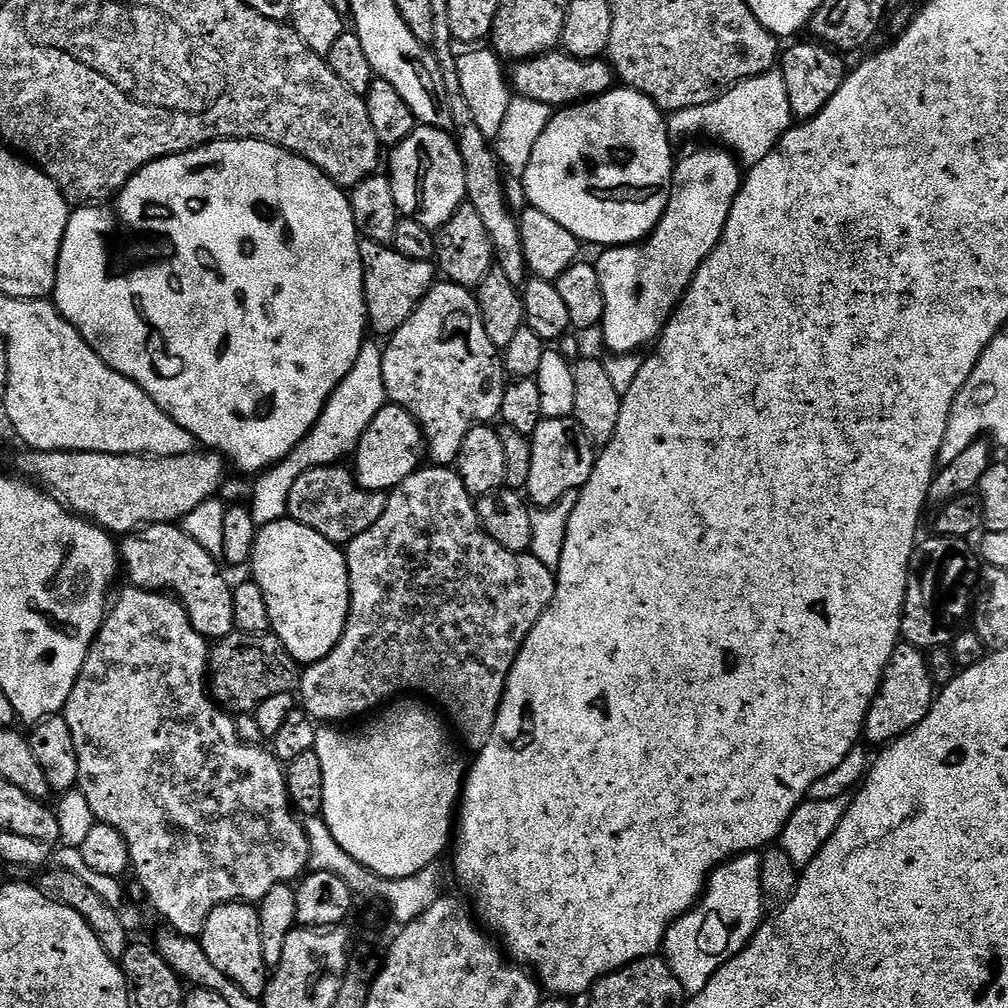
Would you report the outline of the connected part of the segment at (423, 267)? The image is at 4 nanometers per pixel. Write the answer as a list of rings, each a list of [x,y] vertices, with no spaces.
[[[360,240],[360,257],[364,267],[364,305],[368,311],[368,324],[380,338],[387,338],[414,314],[426,294],[438,280],[438,268],[431,260],[406,258],[386,244]]]

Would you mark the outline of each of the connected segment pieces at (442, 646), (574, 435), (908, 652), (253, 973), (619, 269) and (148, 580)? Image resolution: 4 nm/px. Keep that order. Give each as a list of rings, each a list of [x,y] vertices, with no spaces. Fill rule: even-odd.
[[[422,466],[417,472],[410,474],[410,478],[406,478],[406,482],[402,482],[397,488],[392,489],[388,493],[386,510],[382,510],[382,518],[378,518],[378,522],[374,522],[374,526],[370,526],[370,530],[366,530],[366,534],[358,534],[358,538],[354,538],[348,543],[346,555],[348,577],[350,578],[350,610],[346,618],[346,626],[342,638],[338,638],[338,646],[334,646],[334,650],[330,650],[330,654],[326,654],[326,658],[309,664],[303,669],[298,685],[298,700],[303,711],[317,722],[336,726],[341,723],[339,720],[352,720],[355,716],[364,715],[367,717],[369,714],[383,709],[389,702],[407,697],[404,696],[407,692],[413,692],[416,695],[413,697],[423,698],[425,701],[437,700],[444,707],[443,715],[446,720],[446,715],[448,715],[447,723],[453,729],[456,727],[460,731],[461,738],[473,750],[483,748],[496,721],[504,687],[510,670],[518,658],[520,648],[530,634],[530,630],[534,630],[538,618],[542,618],[545,608],[554,598],[556,578],[553,569],[542,566],[542,562],[538,562],[538,558],[534,558],[531,551],[511,552],[498,542],[494,542],[494,538],[490,538],[486,534],[486,530],[480,525],[480,519],[476,516],[476,500],[468,493],[462,478],[452,466]]]
[[[568,414],[551,416],[541,420],[530,437],[532,453],[526,496],[536,508],[552,506],[562,494],[579,492],[586,482],[590,482],[590,474],[596,465],[597,453],[592,439],[584,433],[580,423]]]
[[[897,644],[880,680],[880,689],[864,719],[863,739],[875,746],[884,746],[899,736],[905,736],[914,726],[918,726],[918,722],[922,722],[922,718],[926,718],[933,699],[934,683],[928,669],[927,655],[912,644]]]
[[[239,903],[218,906],[210,918],[206,918],[198,939],[202,950],[206,950],[206,958],[210,958],[217,970],[230,982],[234,982],[242,994],[255,1000],[263,997],[268,985],[270,966],[265,962],[262,950],[260,913],[253,905]]]
[[[708,146],[712,148],[696,148],[693,152],[688,152],[684,157],[675,161],[672,170],[672,186],[668,189],[668,205],[662,214],[662,218],[658,222],[658,226],[652,232],[652,235],[647,237],[643,242],[629,244],[627,246],[612,246],[605,249],[600,258],[596,260],[596,269],[598,270],[599,281],[602,285],[603,294],[603,318],[600,323],[600,331],[604,336],[605,344],[608,349],[615,355],[629,355],[641,351],[640,348],[646,344],[651,345],[653,342],[659,340],[661,332],[664,327],[668,325],[668,320],[672,317],[672,313],[676,311],[680,299],[684,297],[684,292],[692,285],[692,280],[696,277],[696,272],[702,266],[702,262],[714,250],[714,246],[718,246],[718,242],[724,233],[726,226],[726,218],[730,218],[730,210],[734,206],[734,198],[740,192],[740,185],[742,183],[742,168],[735,156],[731,152],[725,150],[720,146]]]
[[[179,523],[150,524],[129,532],[119,541],[118,551],[123,575],[128,575],[127,583],[134,588],[145,588],[148,592],[162,592],[175,596],[186,610],[194,630],[198,630],[198,634],[202,634],[205,640],[215,642],[236,631],[233,585],[228,584],[227,578],[220,573],[221,565],[217,557],[202,550],[202,546],[198,546],[198,542],[194,542],[194,538],[190,538],[190,534],[186,534]]]

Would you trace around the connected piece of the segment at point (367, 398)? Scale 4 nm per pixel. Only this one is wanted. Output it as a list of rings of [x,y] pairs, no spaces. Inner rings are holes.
[[[372,338],[365,339],[350,374],[329,398],[318,422],[311,428],[306,438],[286,458],[265,469],[255,479],[257,482],[252,492],[249,512],[257,527],[273,524],[287,515],[290,489],[306,470],[339,463],[344,454],[353,453],[362,434],[377,416],[378,410],[384,408],[388,402],[385,379],[382,375],[383,347],[375,342],[378,343]]]

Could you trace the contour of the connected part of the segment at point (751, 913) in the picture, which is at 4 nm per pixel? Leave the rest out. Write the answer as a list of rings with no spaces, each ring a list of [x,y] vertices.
[[[757,853],[735,856],[712,871],[696,907],[672,923],[662,945],[664,959],[689,997],[698,995],[713,974],[751,942],[765,919],[764,907],[766,901],[760,885],[760,856]]]

